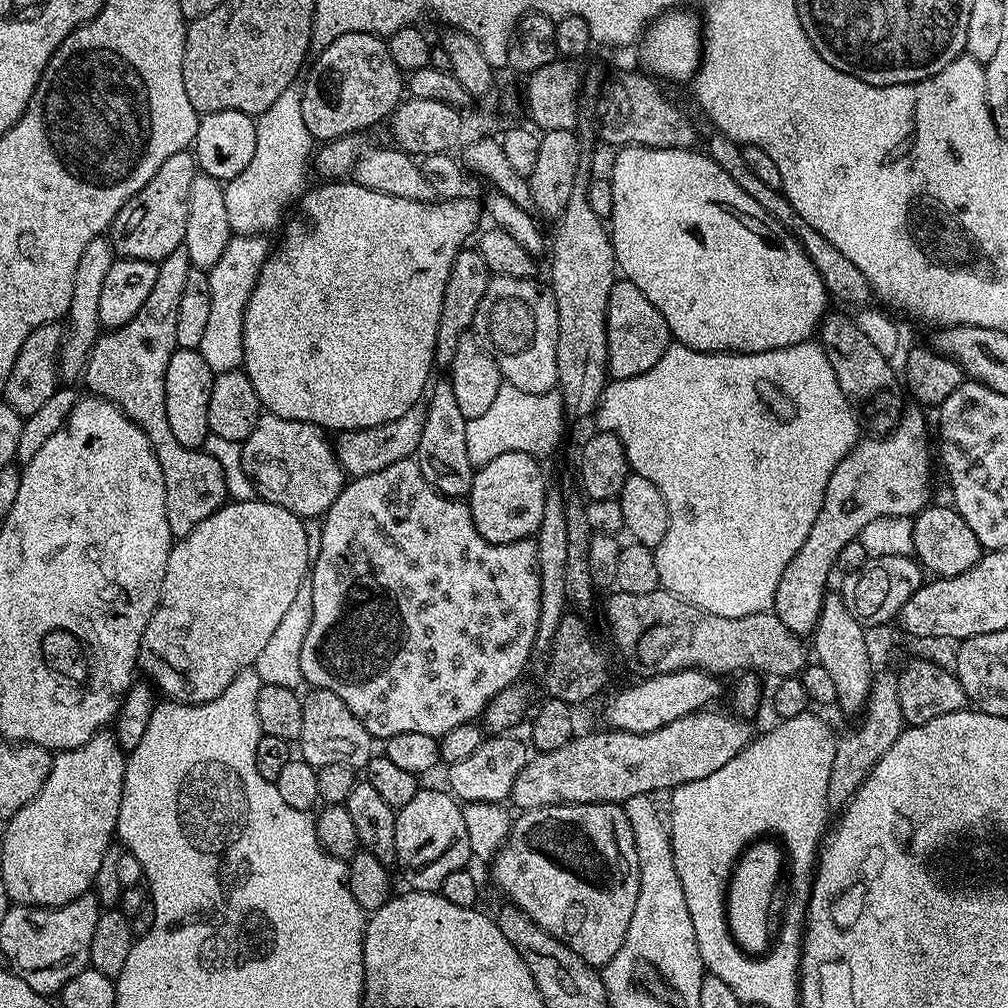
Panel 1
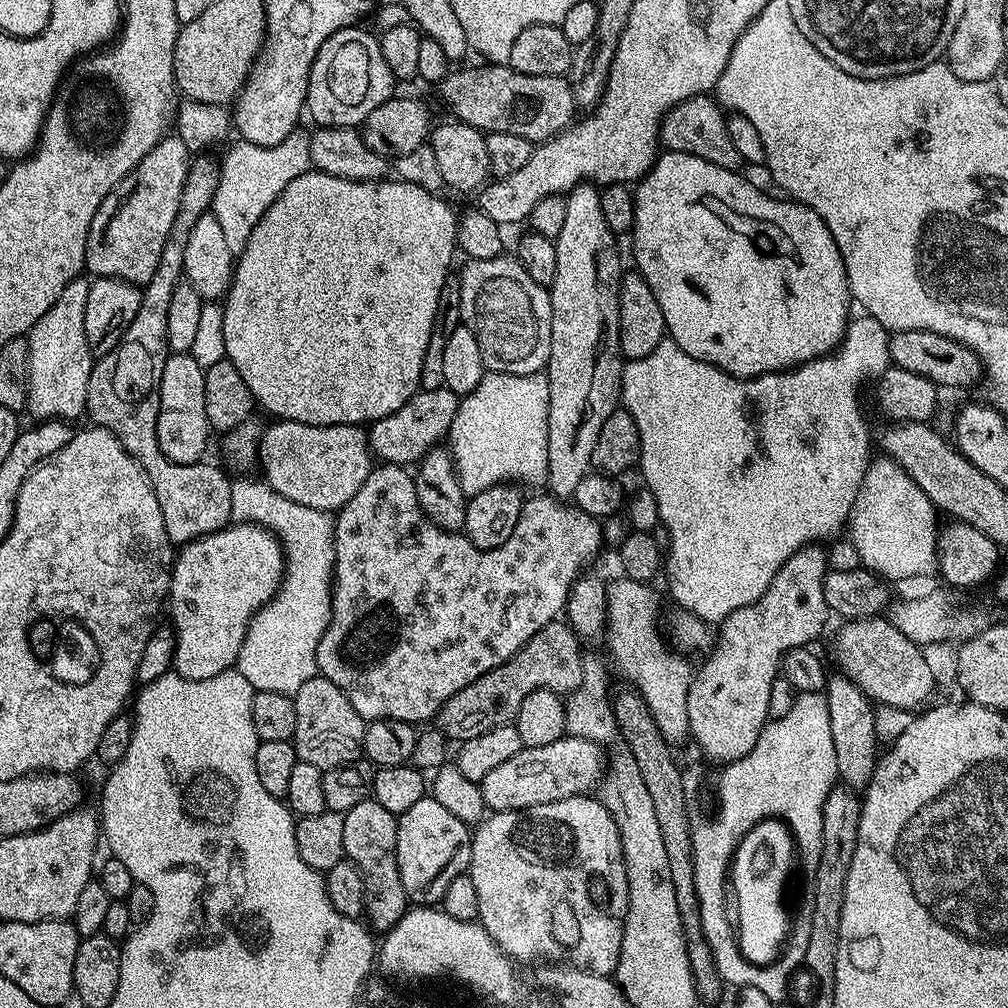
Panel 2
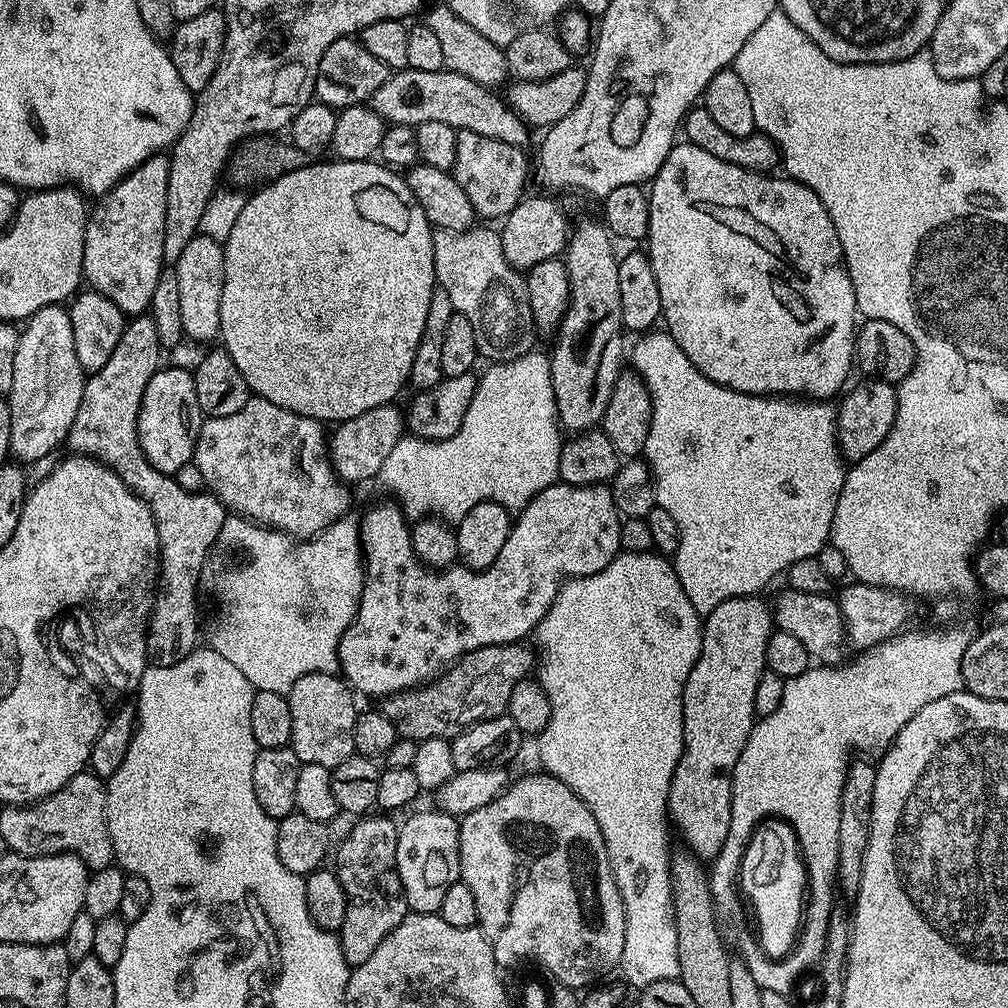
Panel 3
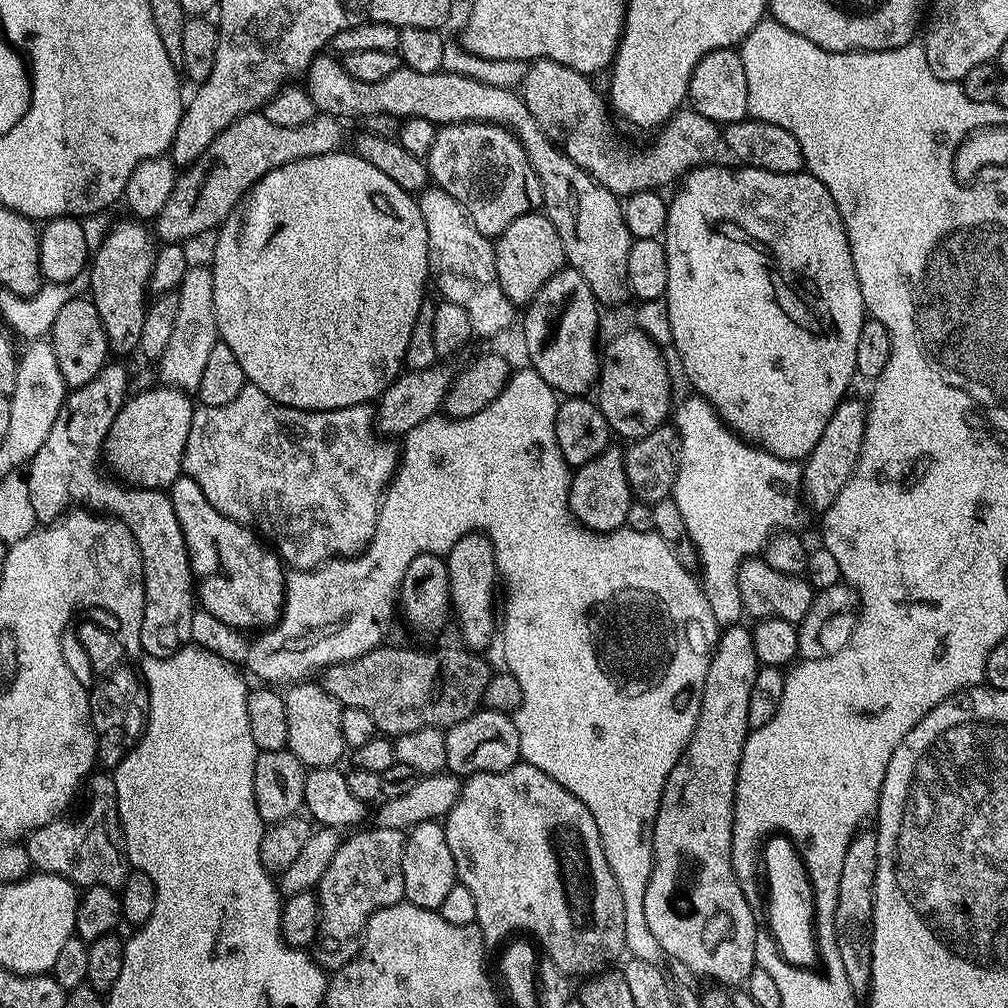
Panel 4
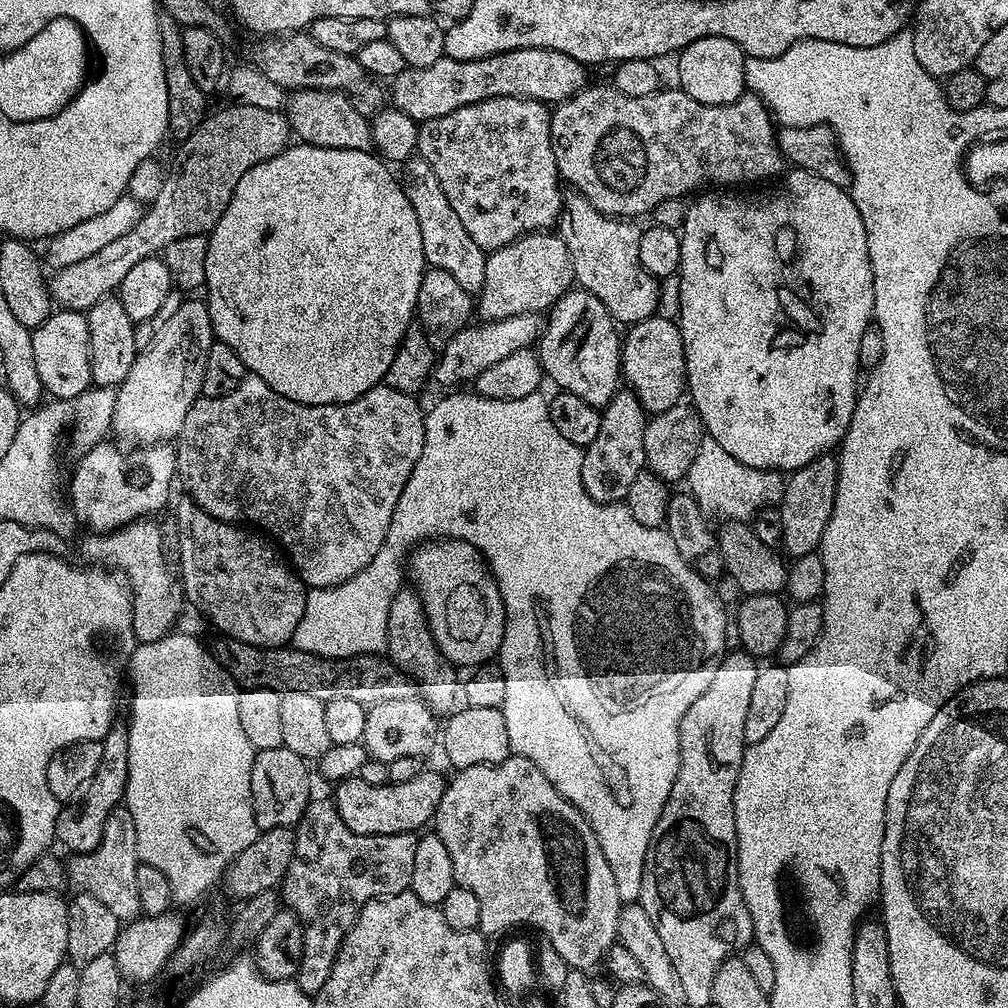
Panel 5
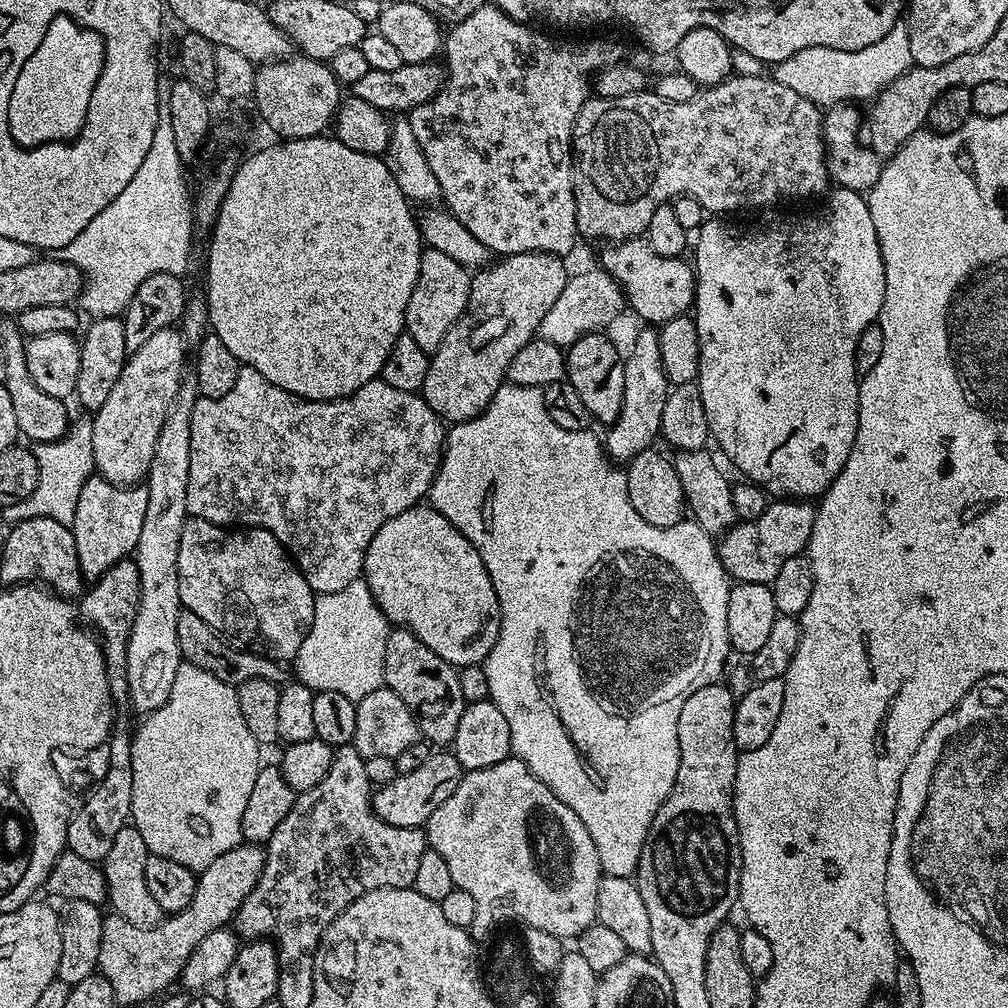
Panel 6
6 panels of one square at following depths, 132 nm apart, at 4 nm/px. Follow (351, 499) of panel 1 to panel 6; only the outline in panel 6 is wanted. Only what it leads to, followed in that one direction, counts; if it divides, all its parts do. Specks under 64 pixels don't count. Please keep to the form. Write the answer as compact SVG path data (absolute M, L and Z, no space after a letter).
M652 326L645 327L645 329L645 332L637 334L632 349L623 357L622 410L616 421L607 429L606 451L609 457L616 462L632 460L642 450L653 447L652 439L660 436L662 409L666 407L666 398L670 391L668 376L664 373L662 366L662 350L657 329Z

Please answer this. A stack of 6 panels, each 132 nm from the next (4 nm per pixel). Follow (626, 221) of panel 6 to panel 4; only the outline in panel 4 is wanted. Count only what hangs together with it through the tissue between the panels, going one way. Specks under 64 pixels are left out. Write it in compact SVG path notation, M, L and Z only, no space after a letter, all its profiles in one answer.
M533 60L525 68L528 69L518 91L526 102L526 110L534 114L538 126L542 126L547 136L555 140L575 164L615 196L627 198L647 188L663 189L663 184L679 181L693 168L713 159L714 125L702 114L691 110L681 110L671 116L655 133L656 141L641 156L623 156L615 152L608 141L608 124L604 119L610 116L610 112L605 97L596 93L585 73L570 70L570 66L562 66L553 60Z

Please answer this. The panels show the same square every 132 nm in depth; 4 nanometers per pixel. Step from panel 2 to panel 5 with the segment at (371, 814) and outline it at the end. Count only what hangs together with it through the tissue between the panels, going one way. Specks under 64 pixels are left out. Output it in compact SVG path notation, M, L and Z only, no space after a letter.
M319 798L309 803L294 831L294 854L278 891L283 907L294 913L302 926L302 958L294 977L296 985L314 998L330 978L340 944L360 911L379 896L411 889L418 836L414 832L389 836L354 834L338 818L335 803Z

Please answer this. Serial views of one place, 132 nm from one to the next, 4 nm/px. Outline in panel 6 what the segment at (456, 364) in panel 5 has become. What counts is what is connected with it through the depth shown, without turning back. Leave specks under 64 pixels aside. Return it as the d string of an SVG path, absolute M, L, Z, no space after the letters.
M593 266L589 272L569 275L562 294L558 294L558 302L554 302L554 306L546 310L546 318L542 318L539 339L554 342L559 348L567 350L579 336L604 330L607 324L614 323L623 308L626 308L626 297L619 282L603 268Z

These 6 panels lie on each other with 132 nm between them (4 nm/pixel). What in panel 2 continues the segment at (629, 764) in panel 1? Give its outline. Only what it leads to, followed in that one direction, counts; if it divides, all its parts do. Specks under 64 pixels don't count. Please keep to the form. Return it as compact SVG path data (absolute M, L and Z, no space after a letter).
M567 734L558 742L550 742L550 746L521 747L514 758L506 758L506 762L494 766L494 770L479 780L484 807L489 813L513 812L591 793L602 779L600 752L601 745L594 741Z

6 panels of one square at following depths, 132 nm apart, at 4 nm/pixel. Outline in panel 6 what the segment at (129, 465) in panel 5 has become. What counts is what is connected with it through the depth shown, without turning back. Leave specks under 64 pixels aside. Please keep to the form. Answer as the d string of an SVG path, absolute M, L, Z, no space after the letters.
M94 474L78 494L78 510L74 510L71 530L74 546L78 546L78 566L85 581L95 582L119 560L129 559L142 538L142 522L146 522L148 489L144 486L112 484L103 476Z

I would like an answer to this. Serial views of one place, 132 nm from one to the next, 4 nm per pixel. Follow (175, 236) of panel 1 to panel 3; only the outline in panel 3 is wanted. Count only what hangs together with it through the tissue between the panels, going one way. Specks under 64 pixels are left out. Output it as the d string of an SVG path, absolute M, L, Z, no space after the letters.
M157 154L146 162L138 165L133 172L125 176L124 179L119 180L116 185L108 191L106 196L99 197L97 208L91 209L88 225L86 226L86 234L84 235L84 275L83 279L86 281L87 287L91 291L102 294L106 298L110 298L110 302L114 302L114 306L118 306L118 310L122 310L125 317L131 318L134 316L143 316L151 309L152 299L154 298L154 289L157 286L160 273L166 267L164 258L164 251L162 250L162 238L164 237L164 227L166 226L166 186L170 178L170 162L168 156L164 154Z

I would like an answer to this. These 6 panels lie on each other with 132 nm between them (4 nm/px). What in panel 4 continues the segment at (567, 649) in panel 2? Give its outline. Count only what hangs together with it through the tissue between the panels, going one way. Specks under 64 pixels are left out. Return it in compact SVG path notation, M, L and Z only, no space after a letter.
M381 646L353 660L338 662L323 669L322 686L341 705L354 710L366 710L374 718L377 729L389 738L405 736L414 730L438 728L447 730L458 722L470 718L483 705L486 686L493 669L483 660L481 653L463 646L440 648L437 652L419 652L416 648L388 648Z

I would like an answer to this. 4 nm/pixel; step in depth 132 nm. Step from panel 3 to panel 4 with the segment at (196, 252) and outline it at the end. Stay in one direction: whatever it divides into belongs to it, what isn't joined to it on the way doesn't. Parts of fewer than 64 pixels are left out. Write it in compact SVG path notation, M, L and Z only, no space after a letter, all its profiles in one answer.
M211 267L188 268L181 278L178 291L178 318L174 318L174 334L158 361L158 380L169 388L183 388L185 392L195 393L198 382L210 355L210 350L218 342L216 315L214 314L214 278Z

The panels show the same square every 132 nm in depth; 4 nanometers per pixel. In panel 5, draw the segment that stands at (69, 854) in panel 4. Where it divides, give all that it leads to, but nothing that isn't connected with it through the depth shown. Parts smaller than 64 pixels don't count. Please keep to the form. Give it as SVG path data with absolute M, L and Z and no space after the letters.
M119 806L106 818L97 848L84 855L73 855L67 861L66 871L69 881L73 885L77 884L77 889L94 894L94 898L99 898L114 913L114 918L121 922L131 922L141 915L137 885L139 865L138 834L134 830L134 818L130 818L128 808Z

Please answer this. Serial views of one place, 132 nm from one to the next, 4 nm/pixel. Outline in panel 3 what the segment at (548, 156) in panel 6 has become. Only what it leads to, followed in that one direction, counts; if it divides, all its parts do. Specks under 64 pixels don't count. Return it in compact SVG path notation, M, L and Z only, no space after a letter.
M465 128L457 131L454 166L450 171L458 186L462 186L462 190L466 192L466 198L470 198L470 206L474 206L477 217L484 219L485 216L488 219L485 221L488 222L499 221L524 199L524 183L530 180L530 160L524 154L524 148L498 142L498 138L486 138Z

